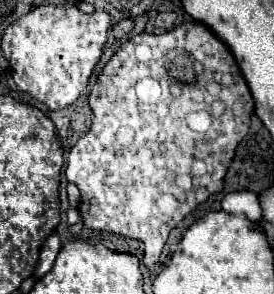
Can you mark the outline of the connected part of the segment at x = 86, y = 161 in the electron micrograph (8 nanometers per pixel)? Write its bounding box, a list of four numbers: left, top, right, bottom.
[65,22,253,268]

